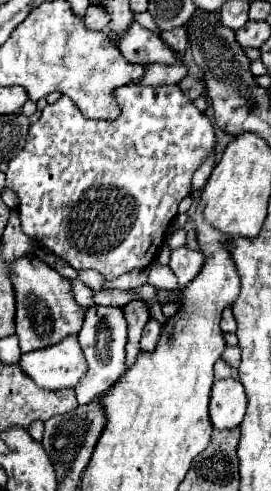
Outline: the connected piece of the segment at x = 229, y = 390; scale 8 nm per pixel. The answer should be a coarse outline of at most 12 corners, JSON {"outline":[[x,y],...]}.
{"outline":[[216,380],[210,422],[218,430],[240,426],[246,394],[238,380]]}

